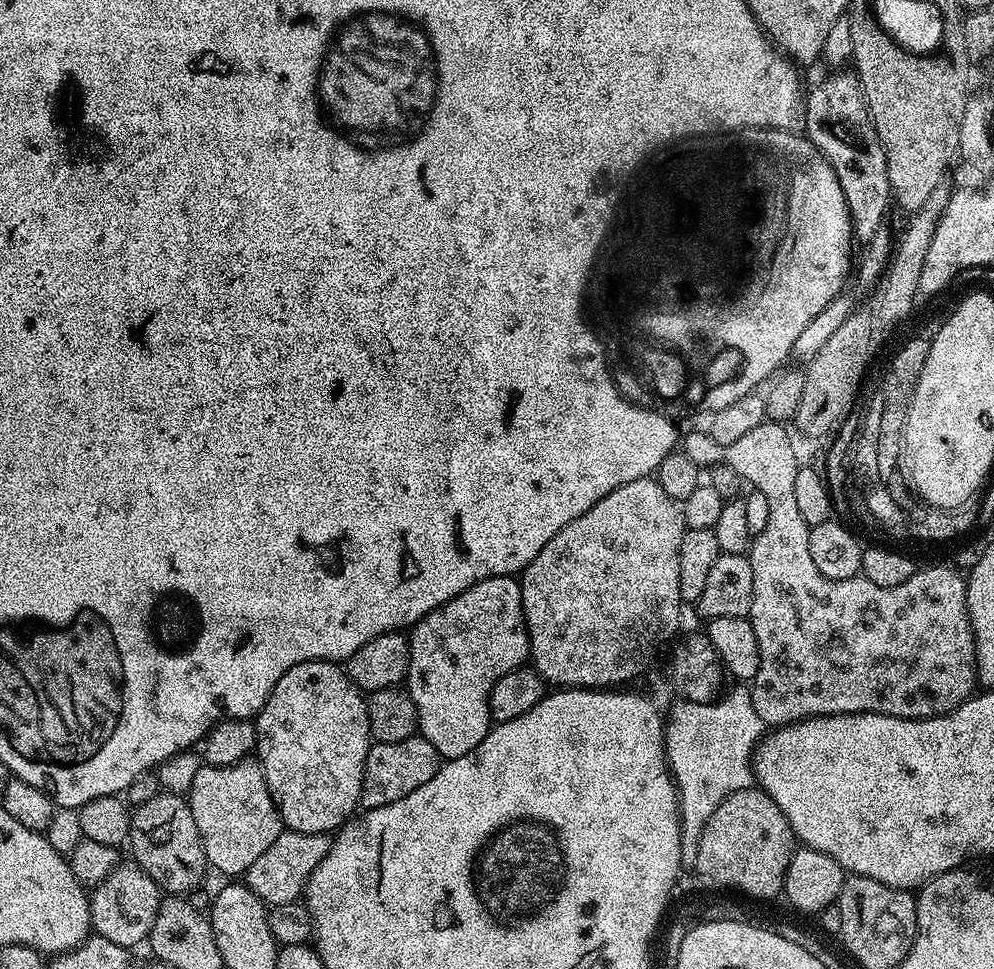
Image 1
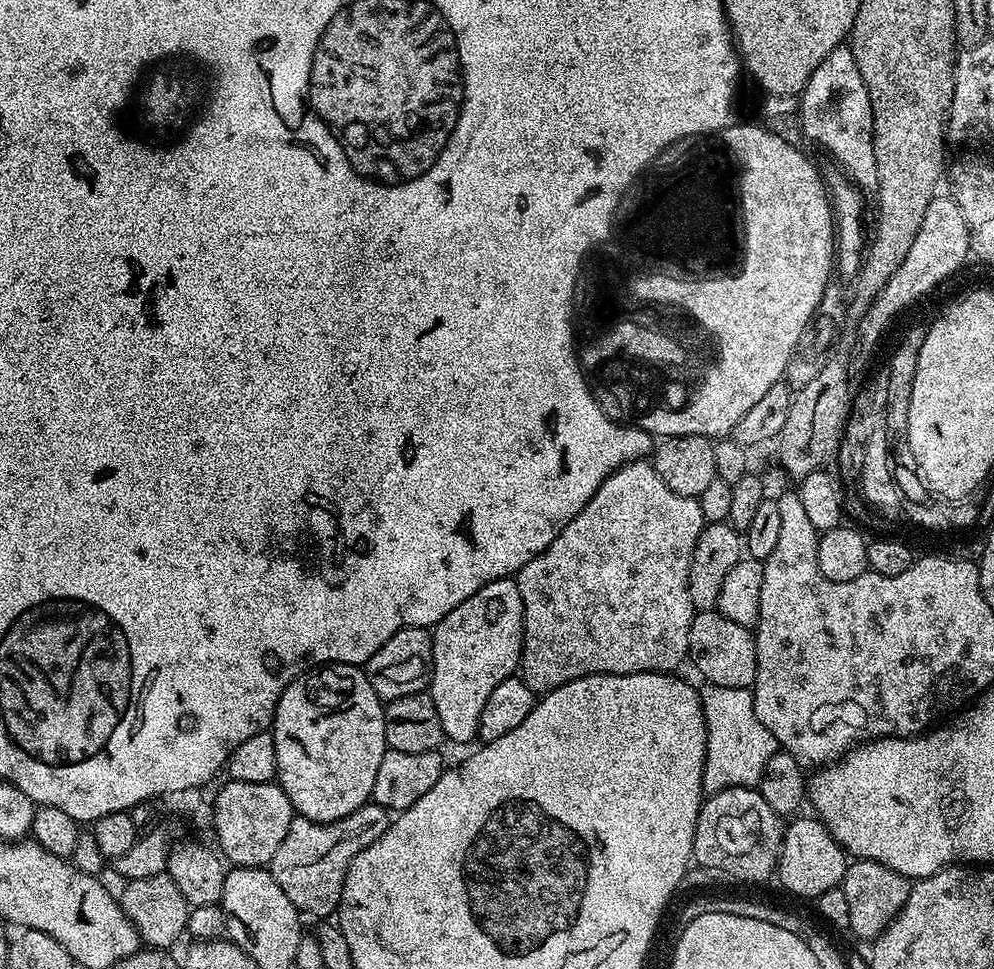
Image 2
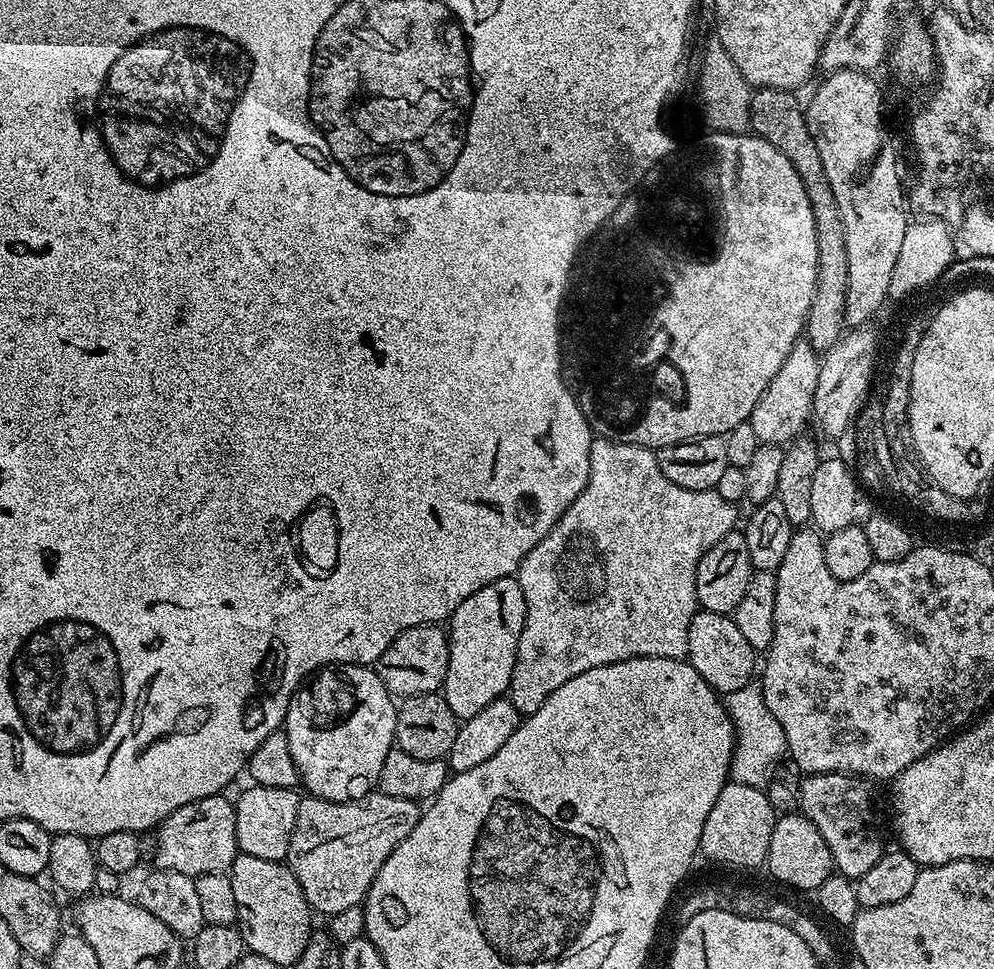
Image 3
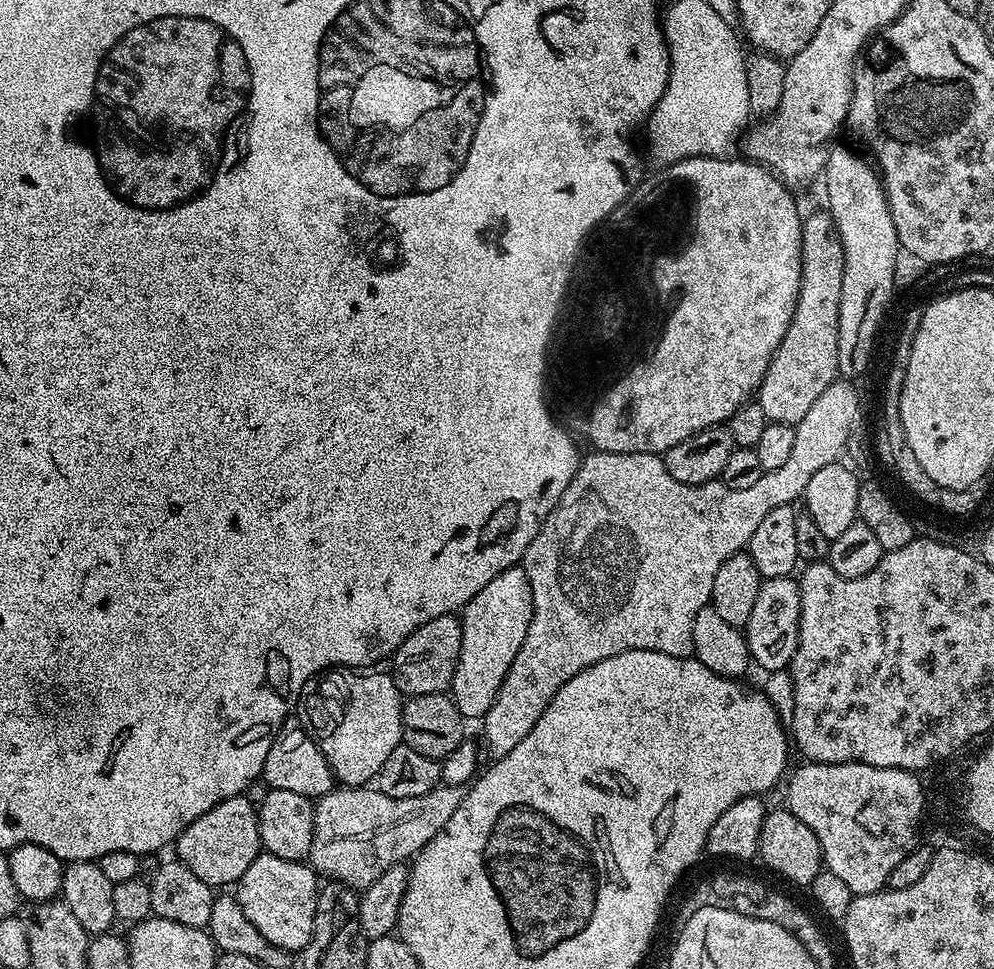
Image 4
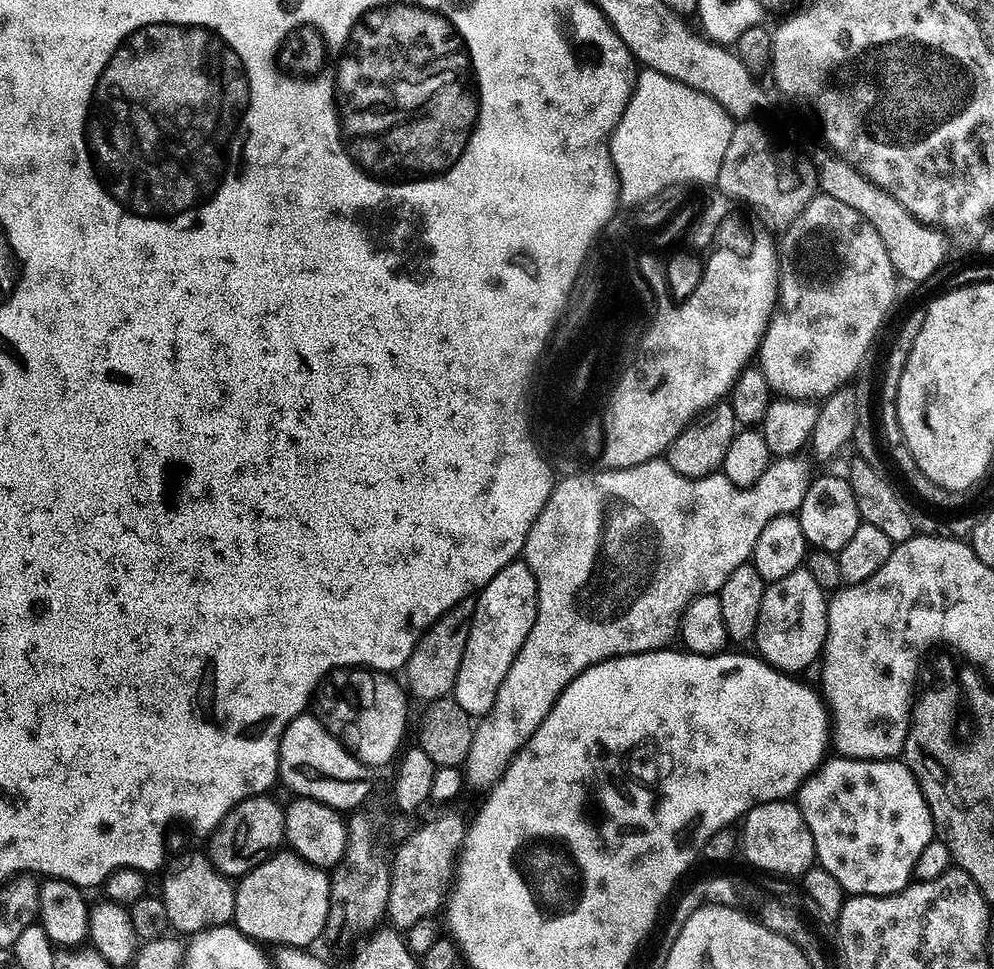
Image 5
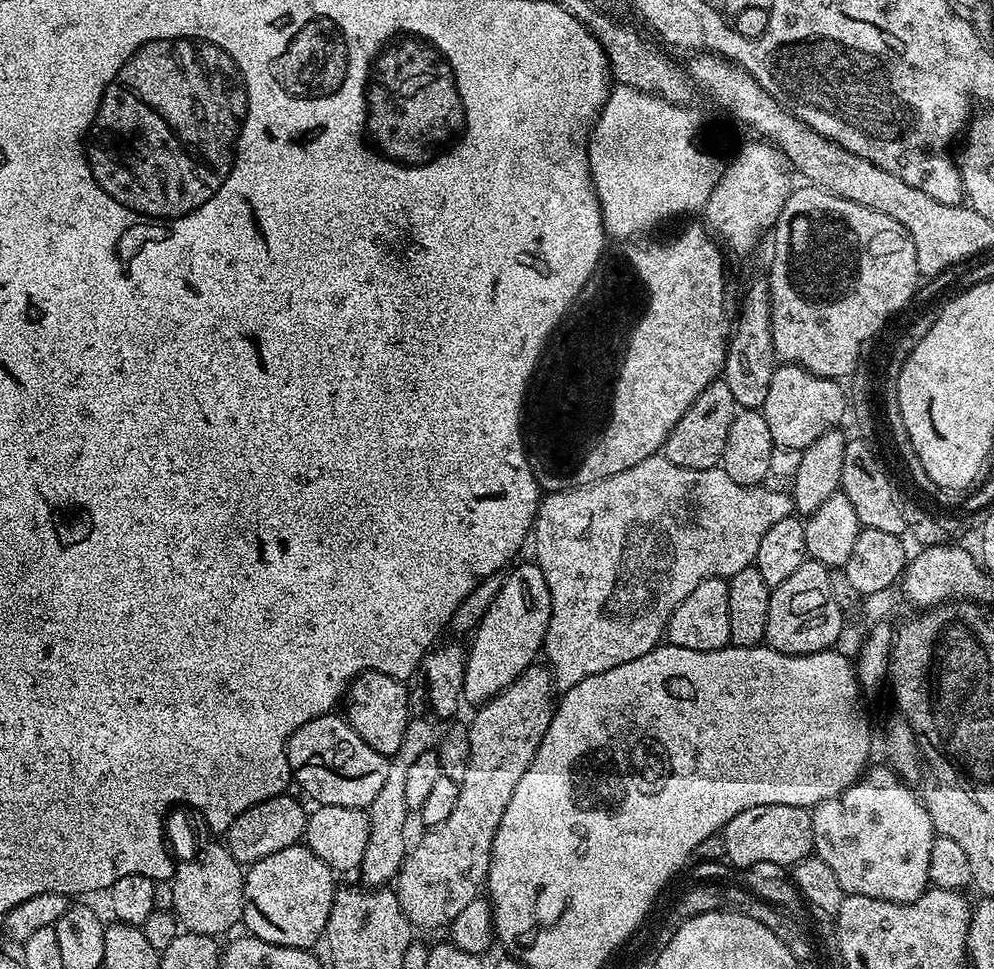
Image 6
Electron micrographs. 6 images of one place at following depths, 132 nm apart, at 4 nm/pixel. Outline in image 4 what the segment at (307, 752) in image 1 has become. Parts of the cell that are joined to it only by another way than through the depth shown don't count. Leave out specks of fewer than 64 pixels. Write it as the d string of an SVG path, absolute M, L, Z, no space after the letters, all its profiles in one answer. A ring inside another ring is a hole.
M328 670L305 680L304 691L300 694L300 724L308 731L318 750L322 750L333 777L350 788L359 788L375 781L382 762L390 758L390 750L402 743L402 693L396 689L396 683L387 671L376 671L380 670Z

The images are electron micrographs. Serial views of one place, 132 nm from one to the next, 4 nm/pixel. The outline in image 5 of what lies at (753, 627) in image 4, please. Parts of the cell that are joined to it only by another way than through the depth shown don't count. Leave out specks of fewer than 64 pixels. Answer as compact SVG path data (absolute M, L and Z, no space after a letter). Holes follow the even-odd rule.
M801 566L786 578L771 581L762 594L762 610L758 610L758 626L754 637L755 651L771 668L789 674L803 673L804 668L819 661L828 625L826 589L814 582L814 574Z

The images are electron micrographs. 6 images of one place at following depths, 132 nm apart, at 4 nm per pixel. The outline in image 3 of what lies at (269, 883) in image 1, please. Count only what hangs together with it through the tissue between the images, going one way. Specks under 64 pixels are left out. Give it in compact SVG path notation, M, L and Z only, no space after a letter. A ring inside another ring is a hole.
M373 790L367 796L350 802L330 802L317 796L301 795L286 863L294 878L298 878L298 886L302 886L302 894L313 913L325 912L324 916L329 918L337 916L342 910L363 905L378 870L382 870L382 862L386 862L398 842L402 842L402 838L414 830L420 821L421 811L417 801L394 798L379 790Z

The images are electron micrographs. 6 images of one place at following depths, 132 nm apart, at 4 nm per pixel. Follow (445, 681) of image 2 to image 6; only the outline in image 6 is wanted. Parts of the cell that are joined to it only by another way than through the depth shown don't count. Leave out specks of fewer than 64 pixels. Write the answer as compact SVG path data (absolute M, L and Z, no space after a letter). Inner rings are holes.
M536 563L519 564L504 576L490 610L474 629L472 648L470 644L466 652L462 696L472 706L485 704L503 688L509 688L527 668L533 667L532 659L541 655L544 646L550 622L550 586L546 586L546 578Z

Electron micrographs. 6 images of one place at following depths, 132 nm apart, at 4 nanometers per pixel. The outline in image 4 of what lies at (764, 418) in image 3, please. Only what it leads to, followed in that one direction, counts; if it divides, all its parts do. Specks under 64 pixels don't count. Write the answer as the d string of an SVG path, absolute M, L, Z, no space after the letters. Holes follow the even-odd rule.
M827 211L803 217L802 278L790 326L772 356L760 383L758 403L774 424L795 425L806 418L810 406L838 376L838 302L842 294L844 251L836 224Z

